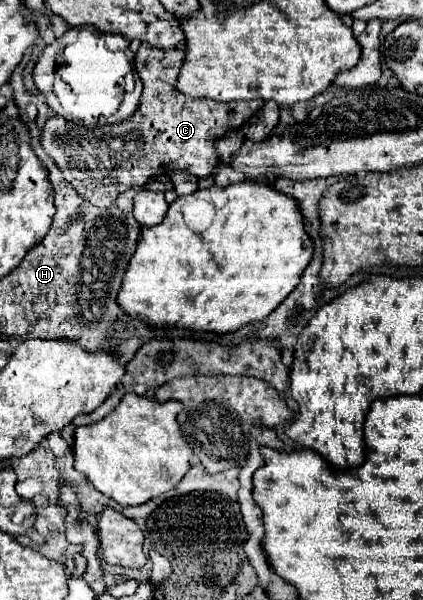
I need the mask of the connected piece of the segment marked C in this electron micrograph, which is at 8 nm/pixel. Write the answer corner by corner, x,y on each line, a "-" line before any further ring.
140,46
134,58
134,66
144,82
144,92
140,96
138,112
124,120
122,124
106,126
106,128
94,128
94,130
84,130
68,124
62,116
52,116
46,120
40,142
44,146
44,152
58,164
58,168
64,174
64,180
76,188
78,196
88,200
94,206
108,208
118,194
132,186
144,186
152,176
166,174
172,170
186,170
198,178
210,176
214,168
218,166
218,154
214,148
214,142
222,138
226,132
240,128
250,116
256,114
264,106
264,100
242,100
242,102
216,102
212,98
190,98
180,94
174,88
178,70
182,66
184,54
180,48
170,48
170,50
160,50
160,48
150,48
150,46

